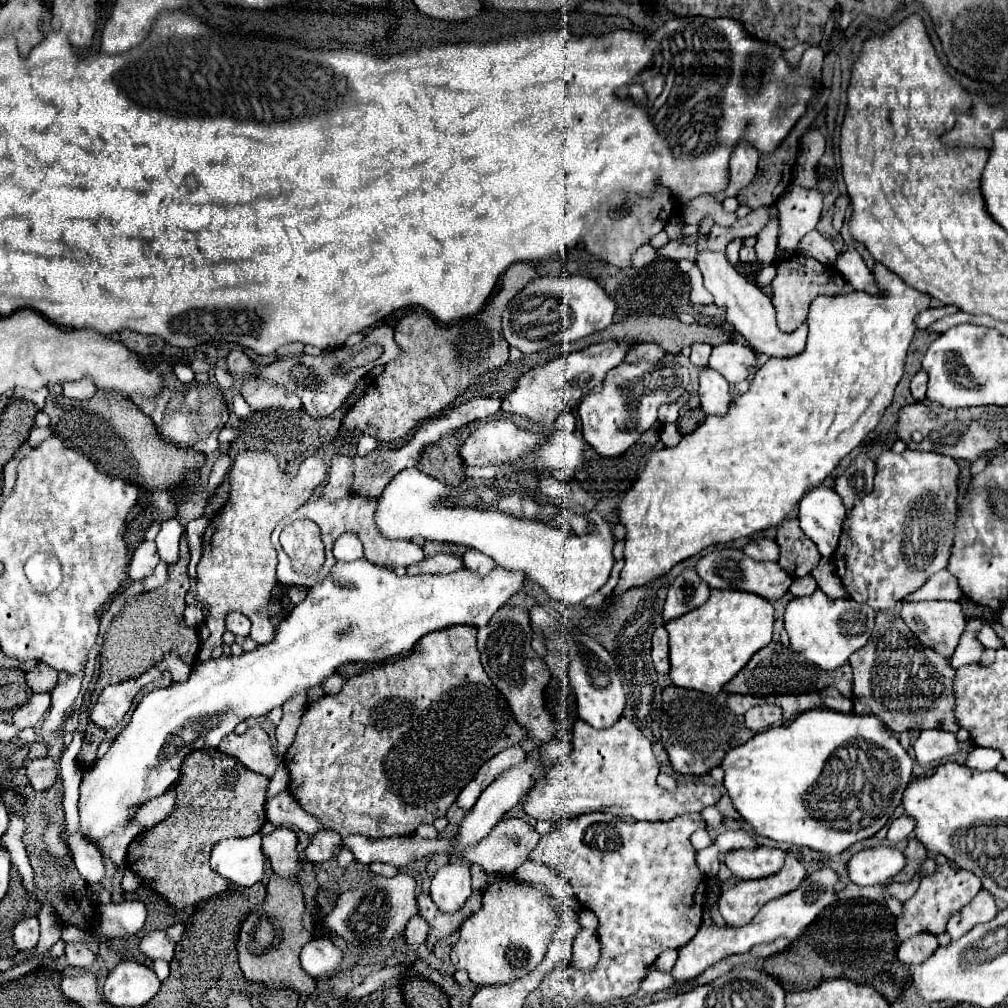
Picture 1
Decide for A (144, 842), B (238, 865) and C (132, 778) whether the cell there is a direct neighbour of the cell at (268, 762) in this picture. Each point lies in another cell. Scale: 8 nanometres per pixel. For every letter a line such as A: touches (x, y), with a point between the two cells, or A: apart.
A: touches (242, 763)
B: apart
C: touches (223, 738)

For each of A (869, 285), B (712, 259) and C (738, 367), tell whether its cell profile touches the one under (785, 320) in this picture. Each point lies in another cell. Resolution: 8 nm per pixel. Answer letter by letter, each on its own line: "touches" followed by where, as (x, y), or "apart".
A: touches (840, 273)
B: touches (776, 321)
C: apart

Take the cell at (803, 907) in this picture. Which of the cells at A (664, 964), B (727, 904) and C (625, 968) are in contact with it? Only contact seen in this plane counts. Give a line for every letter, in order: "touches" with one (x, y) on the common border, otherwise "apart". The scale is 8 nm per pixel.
A: touches (675, 961)
B: touches (766, 903)
C: touches (690, 940)

